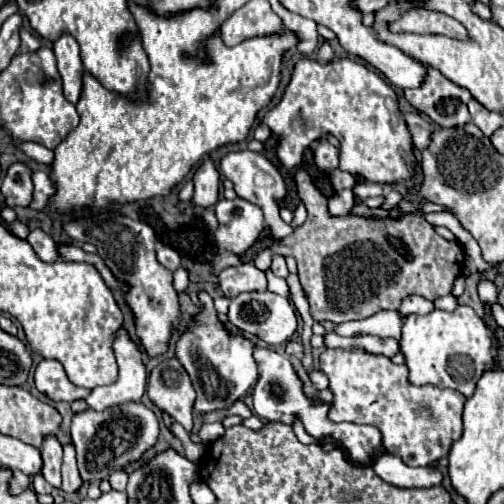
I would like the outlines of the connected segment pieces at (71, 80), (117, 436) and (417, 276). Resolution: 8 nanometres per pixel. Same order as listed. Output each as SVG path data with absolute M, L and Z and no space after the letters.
M63 32L53 42L53 52L57 58L59 74L63 78L63 94L69 102L77 104L77 100L81 96L81 76L83 76L83 62L79 56L79 44L69 32Z
M127 402L111 410L91 410L79 412L71 422L71 440L77 452L77 466L83 484L101 482L109 478L111 470L119 470L131 462L141 460L141 456L155 446L159 436L159 418L143 402Z
M299 168L295 174L295 188L297 194L307 208L307 220L301 228L295 228L291 236L281 240L277 246L265 248L257 258L255 266L261 270L271 267L275 254L293 256L297 260L299 280L309 298L311 314L317 322L329 320L333 324L349 322L349 320L363 320L381 310L397 310L401 300L407 296L423 296L427 300L437 300L451 292L453 280L461 274L465 252L457 240L441 238L433 226L423 216L403 216L403 218L363 218L363 216L331 216L328 210L328 201L321 190L313 184L311 176Z

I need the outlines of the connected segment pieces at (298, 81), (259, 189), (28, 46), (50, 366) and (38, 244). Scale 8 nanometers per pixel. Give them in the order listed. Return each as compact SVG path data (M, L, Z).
M301 58L295 64L291 82L289 82L281 102L265 114L263 124L279 138L277 156L285 168L299 166L299 158L303 156L305 148L313 140L321 138L323 134L331 134L341 142L339 170L343 170L343 172L361 176L361 178L365 178L369 182L377 182L377 184L393 184L397 180L409 180L415 174L415 156L413 156L411 134L401 116L395 92L391 90L389 84L385 84L385 80L379 74L375 74L367 66L347 60L347 58L333 60L329 64L321 64L311 58Z
M239 150L239 152L227 152L221 160L219 160L219 170L225 174L225 178L229 178L235 184L235 192L237 196L257 204L263 214L265 214L265 222L269 224L269 228L273 230L273 234L279 234L279 238L291 234L291 226L285 224L279 218L279 202L285 196L285 182L281 178L281 174L277 172L277 168L259 152L251 152L251 150Z
M21 30L21 50L19 52L25 54L25 52L35 52L39 48L41 48L41 40L35 34L31 34L27 30Z
M41 360L35 370L35 388L51 400L73 402L87 398L89 390L69 382L63 366L57 360Z
M41 228L31 230L29 236L27 236L27 242L33 246L33 250L37 252L37 256L39 256L41 260L45 260L45 262L57 260L55 242L53 242L53 238L51 238L47 232L43 232Z

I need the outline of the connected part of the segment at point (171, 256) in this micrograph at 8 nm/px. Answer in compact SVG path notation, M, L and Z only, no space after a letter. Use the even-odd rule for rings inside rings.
M160 242L156 245L156 256L157 260L159 260L165 268L169 268L171 272L175 272L175 270L181 266L181 256L179 256L179 252L175 252L173 248L169 248L169 246Z

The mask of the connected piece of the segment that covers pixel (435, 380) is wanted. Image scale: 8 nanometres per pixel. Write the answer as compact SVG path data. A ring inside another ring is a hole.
M457 306L453 312L445 310L433 310L425 316L411 314L403 322L403 338L401 338L401 352L407 360L409 368L409 380L411 384L433 384L433 386L443 386L443 388L453 388L465 394L467 398L473 394L477 380L481 374L493 364L493 332L487 328L487 324L475 314L471 306Z

